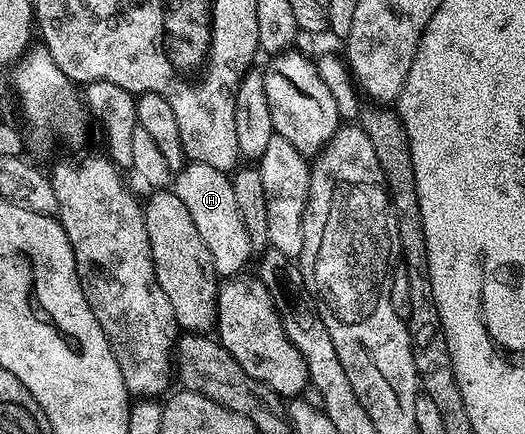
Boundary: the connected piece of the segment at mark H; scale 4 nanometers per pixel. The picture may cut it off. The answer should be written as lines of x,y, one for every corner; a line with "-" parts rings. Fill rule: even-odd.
188,161
175,172
174,190
182,200
182,205
186,205
186,210
190,212
202,241
206,241
206,249
210,249
217,276
231,277
241,274
247,268
244,266
247,265
248,258
253,258
254,252
246,225
242,225
242,216
238,214
231,178
210,165

